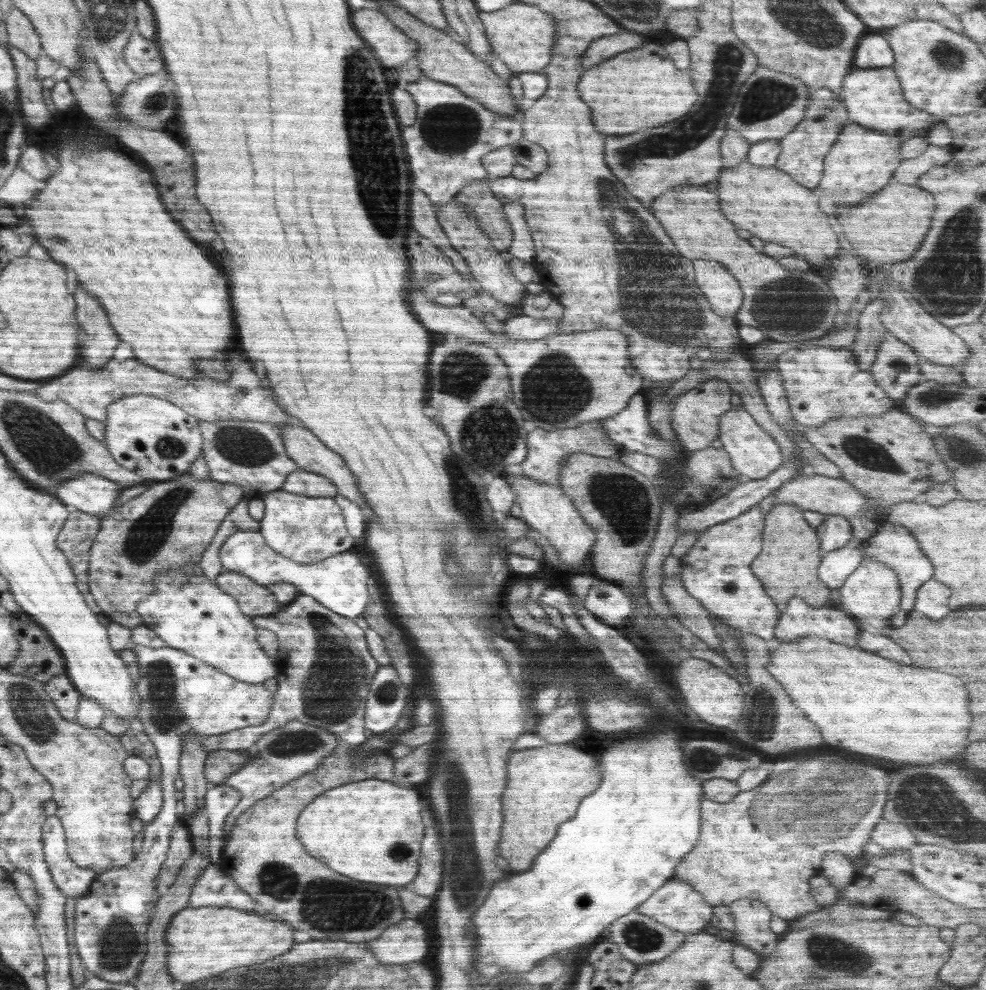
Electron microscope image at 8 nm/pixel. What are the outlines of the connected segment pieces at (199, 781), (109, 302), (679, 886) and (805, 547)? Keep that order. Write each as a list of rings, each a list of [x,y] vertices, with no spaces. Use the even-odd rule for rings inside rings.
[[[192,734],[186,736],[186,744],[182,746],[182,756],[180,756],[179,775],[184,779],[184,814],[180,816],[182,823],[188,826],[192,816],[203,810],[205,794],[211,788],[204,777],[203,771],[207,758],[202,740],[204,738],[192,738]]]
[[[76,133],[66,136],[68,136],[68,140],[58,148],[58,156],[56,156],[60,168],[46,180],[46,186],[44,186],[46,190],[38,190],[36,196],[34,196],[34,202],[32,204],[26,204],[26,208],[24,208],[24,212],[26,212],[24,216],[26,216],[28,224],[34,230],[38,244],[42,244],[56,262],[62,262],[62,264],[70,266],[74,270],[76,278],[82,282],[82,286],[88,292],[96,294],[98,302],[108,312],[108,322],[112,322],[112,328],[116,330],[116,334],[120,334],[120,340],[122,342],[128,342],[132,346],[134,358],[140,363],[144,363],[146,366],[156,367],[162,372],[167,372],[180,378],[204,375],[197,369],[197,362],[199,360],[208,360],[208,358],[222,359],[222,356],[228,354],[230,348],[232,348],[232,336],[234,336],[234,328],[232,328],[232,306],[228,302],[228,282],[226,282],[224,274],[218,268],[214,268],[214,264],[208,260],[208,256],[204,254],[204,250],[200,246],[196,246],[192,240],[188,240],[188,236],[180,228],[180,224],[170,218],[168,210],[160,202],[160,196],[158,196],[156,188],[150,182],[140,182],[138,180],[140,168],[136,166],[136,162],[132,162],[124,154],[114,152],[112,148],[100,146],[98,142],[90,142],[90,139],[87,139],[87,137],[91,136],[81,137]]]
[[[676,877],[664,883],[652,896],[645,900],[634,911],[651,916],[656,922],[665,924],[668,928],[683,932],[684,934],[697,933],[710,928],[710,920],[714,918],[713,906],[711,907],[703,894],[688,886],[686,882],[678,882]]]
[[[776,503],[765,516],[760,554],[750,563],[756,578],[761,580],[764,592],[777,604],[779,614],[792,597],[803,598],[810,606],[832,605],[830,588],[819,579],[818,567],[823,559],[820,539],[815,528],[806,522],[804,510],[792,503]]]

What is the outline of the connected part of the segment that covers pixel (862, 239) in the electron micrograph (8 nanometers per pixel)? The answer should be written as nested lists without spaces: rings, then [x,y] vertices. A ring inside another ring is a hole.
[[[890,182],[888,186],[884,186],[880,192],[876,192],[872,198],[868,198],[862,204],[856,204],[852,208],[844,208],[844,206],[836,208],[836,222],[842,226],[844,246],[856,258],[874,268],[883,264],[890,267],[893,264],[898,264],[898,262],[904,262],[917,251],[920,242],[926,236],[926,230],[928,230],[928,224],[932,220],[934,208],[936,208],[936,202],[934,202],[930,192],[926,192],[920,187],[916,190],[916,186],[904,186],[900,182]]]

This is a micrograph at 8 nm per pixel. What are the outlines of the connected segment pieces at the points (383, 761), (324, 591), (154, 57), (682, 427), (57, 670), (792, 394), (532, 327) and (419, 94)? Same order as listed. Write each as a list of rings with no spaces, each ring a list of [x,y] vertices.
[[[340,742],[334,753],[324,758],[314,771],[284,784],[270,796],[256,802],[256,805],[240,814],[240,817],[233,822],[230,841],[224,842],[222,846],[221,869],[240,889],[257,902],[257,910],[280,916],[280,920],[290,922],[296,930],[304,930],[316,940],[369,942],[378,938],[392,924],[404,919],[404,910],[402,910],[397,887],[372,886],[372,883],[364,883],[336,874],[334,870],[330,870],[328,866],[324,866],[322,862],[318,862],[306,852],[294,830],[300,812],[315,800],[316,796],[321,796],[327,790],[374,778],[393,781],[395,759],[389,753],[360,757],[358,750],[360,749],[356,745]]]
[[[239,529],[222,544],[219,559],[224,571],[234,571],[249,576],[257,585],[268,588],[269,584],[274,584],[274,582],[292,583],[297,588],[298,594],[314,597],[333,613],[347,619],[360,616],[368,604],[366,586],[370,572],[352,549],[339,552],[320,562],[298,564],[272,550],[264,543],[264,537],[259,531]]]
[[[136,30],[123,50],[124,61],[139,77],[164,72],[164,57],[155,40],[144,38]]]
[[[712,377],[703,383],[698,383],[695,388],[676,399],[670,411],[670,422],[678,435],[680,448],[687,456],[710,446],[710,442],[718,439],[721,416],[733,408],[730,403],[733,394],[728,382]]]
[[[24,611],[14,613],[11,627],[20,650],[16,660],[6,669],[45,684],[47,680],[64,674],[66,666],[61,651],[29,614]]]
[[[806,346],[792,348],[780,358],[777,367],[784,385],[789,411],[798,424],[804,427],[819,427],[827,420],[850,415],[881,415],[898,408],[898,402],[889,398],[876,386],[870,372],[860,372],[856,358],[848,350],[834,350],[830,346]]]
[[[524,315],[506,321],[503,326],[508,339],[538,340],[556,334],[560,320],[539,320]]]
[[[423,75],[416,82],[408,82],[402,88],[412,95],[417,104],[416,120],[409,127],[412,130],[402,130],[401,134],[403,144],[406,144],[404,148],[406,148],[405,154],[410,174],[414,178],[414,184],[423,190],[424,194],[428,194],[436,211],[440,211],[440,207],[450,201],[464,186],[489,178],[489,173],[481,163],[484,156],[502,146],[518,142],[523,137],[521,119],[496,114],[484,108],[479,100],[460,92],[455,86],[432,80]]]

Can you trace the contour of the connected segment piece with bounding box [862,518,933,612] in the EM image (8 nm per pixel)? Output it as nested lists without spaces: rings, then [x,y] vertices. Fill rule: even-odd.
[[[876,519],[877,522],[877,532],[875,532],[874,537],[870,539],[870,541],[866,541],[865,546],[863,546],[863,556],[872,559],[873,561],[878,561],[884,563],[886,566],[892,567],[892,570],[896,571],[897,578],[900,583],[900,590],[902,591],[902,600],[900,600],[900,610],[905,610],[906,612],[910,612],[913,609],[916,595],[920,586],[924,584],[924,582],[928,582],[928,580],[932,579],[933,570],[932,564],[930,564],[930,560],[920,552],[920,547],[918,541],[914,539],[914,536],[910,534],[910,531],[903,526],[896,526],[895,524],[890,524],[885,520]]]

